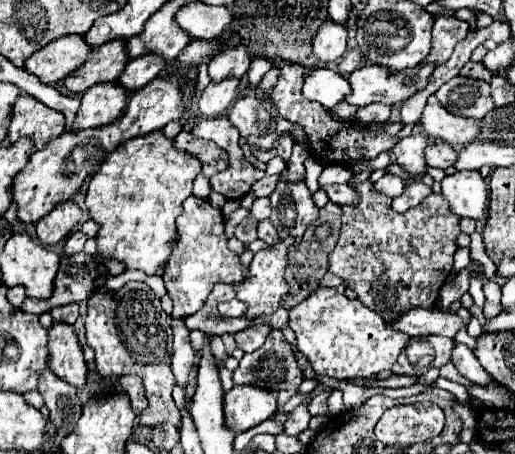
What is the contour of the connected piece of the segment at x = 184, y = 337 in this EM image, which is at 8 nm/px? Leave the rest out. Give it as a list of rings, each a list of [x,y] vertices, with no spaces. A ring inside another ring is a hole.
[[[174,318],[170,322],[174,336],[174,352],[172,352],[172,372],[176,382],[186,388],[188,374],[196,362],[196,352],[190,346],[190,330],[184,326],[184,318]]]

